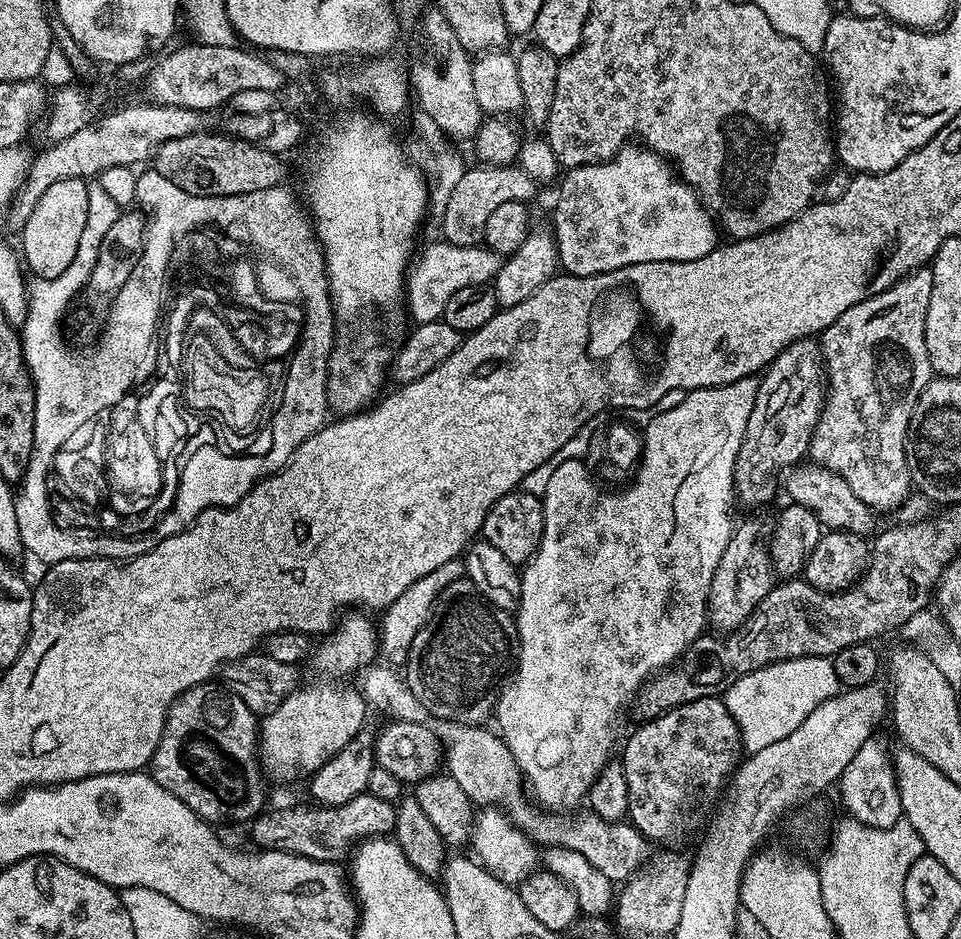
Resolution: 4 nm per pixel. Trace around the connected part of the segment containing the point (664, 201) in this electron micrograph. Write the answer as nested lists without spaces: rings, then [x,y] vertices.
[[[625,146],[614,158],[603,160],[601,164],[587,164],[577,168],[567,169],[563,173],[560,184],[560,197],[556,200],[556,213],[552,220],[556,223],[554,235],[556,249],[560,255],[559,267],[570,276],[593,276],[610,270],[618,270],[622,266],[634,266],[638,262],[694,262],[694,258],[706,258],[706,254],[713,252],[718,247],[718,225],[711,212],[704,206],[700,193],[692,188],[683,178],[674,171],[673,165],[665,157],[643,146]]]

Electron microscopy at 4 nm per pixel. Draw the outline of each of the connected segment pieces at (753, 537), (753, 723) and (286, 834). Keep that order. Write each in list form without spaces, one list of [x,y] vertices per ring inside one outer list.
[[[752,514],[749,520],[735,525],[732,537],[718,558],[718,570],[714,570],[714,582],[710,582],[708,595],[708,624],[716,627],[720,634],[734,632],[743,626],[754,610],[770,594],[774,586],[774,569],[772,566],[772,529],[773,517]]]
[[[803,656],[793,660],[783,660],[762,666],[762,670],[754,670],[736,681],[734,692],[740,695],[740,712],[738,708],[738,723],[740,726],[740,743],[745,753],[751,754],[765,749],[773,742],[782,742],[786,734],[794,734],[802,722],[818,706],[822,706],[832,696],[841,691],[840,679],[834,674],[831,659],[826,656]]]
[[[371,794],[355,796],[341,804],[317,806],[315,803],[296,804],[277,812],[265,810],[251,821],[252,840],[257,849],[289,852],[315,860],[340,862],[353,851],[361,838],[388,836],[396,827],[396,804]]]

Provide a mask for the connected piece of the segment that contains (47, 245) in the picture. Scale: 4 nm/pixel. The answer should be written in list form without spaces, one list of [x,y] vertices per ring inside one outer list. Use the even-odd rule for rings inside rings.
[[[66,178],[62,182],[54,182],[54,186],[38,198],[38,206],[34,206],[34,214],[30,214],[30,222],[26,222],[22,233],[22,260],[33,277],[41,280],[56,278],[66,270],[66,266],[70,266],[70,262],[74,262],[82,230],[86,230],[88,190],[89,185],[84,180]]]

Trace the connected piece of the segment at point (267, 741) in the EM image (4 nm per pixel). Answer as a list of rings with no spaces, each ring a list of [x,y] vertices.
[[[316,680],[313,684],[305,683],[290,693],[277,708],[273,708],[258,724],[258,755],[265,773],[281,776],[288,780],[291,776],[300,776],[317,772],[322,765],[330,762],[346,742],[350,742],[365,727],[364,719],[370,715],[359,687],[348,684],[323,684]]]

